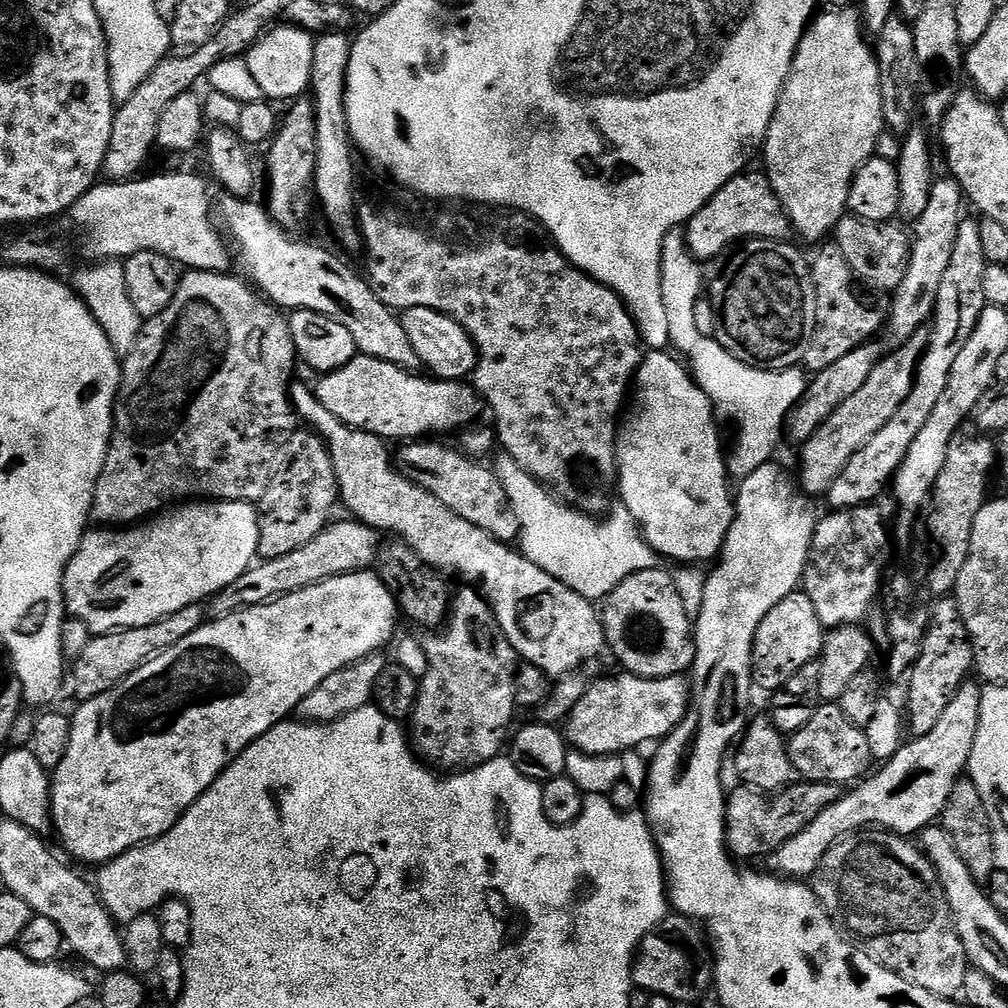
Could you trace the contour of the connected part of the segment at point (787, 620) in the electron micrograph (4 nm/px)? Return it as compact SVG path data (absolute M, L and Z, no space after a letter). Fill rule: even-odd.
M797 590L782 598L762 618L762 622L756 625L754 642L750 649L750 680L753 685L757 684L764 692L775 694L787 685L792 677L797 676L806 665L813 663L819 657L820 651L824 648L824 637L826 629L824 623L818 618L810 598L804 595L803 591Z

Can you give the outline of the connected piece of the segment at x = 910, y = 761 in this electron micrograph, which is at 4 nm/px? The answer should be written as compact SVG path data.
M975 679L965 680L964 685L954 694L954 698L950 698L950 706L946 706L946 711L942 713L942 718L938 718L934 730L930 730L925 736L909 739L886 761L881 767L884 768L881 772L873 771L863 783L849 791L853 791L849 796L848 793L841 795L839 800L823 808L802 831L791 836L785 844L772 849L767 857L767 860L769 859L767 871L780 878L811 877L816 867L823 862L824 855L832 849L833 844L869 826L909 838L915 837L926 828L933 827L939 821L940 811L946 806L946 798L950 798L950 790L954 790L954 786L965 775L968 767L968 759L974 750L974 738L978 734L983 693L984 688Z

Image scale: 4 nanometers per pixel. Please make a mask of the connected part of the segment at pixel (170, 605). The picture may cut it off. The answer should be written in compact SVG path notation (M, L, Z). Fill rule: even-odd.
M213 500L211 502L184 502L171 510L161 511L147 522L137 523L135 526L125 527L123 530L96 530L89 531L81 540L79 548L72 556L68 567L64 569L64 607L69 617L78 619L91 628L93 633L115 632L121 628L141 628L150 626L178 610L188 608L192 604L200 604L216 595L234 578L242 575L247 568L252 567L258 556L260 546L260 517L257 509L251 503L242 500Z

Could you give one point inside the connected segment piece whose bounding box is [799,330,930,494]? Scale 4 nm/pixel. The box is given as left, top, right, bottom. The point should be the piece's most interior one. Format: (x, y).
(862, 415)

